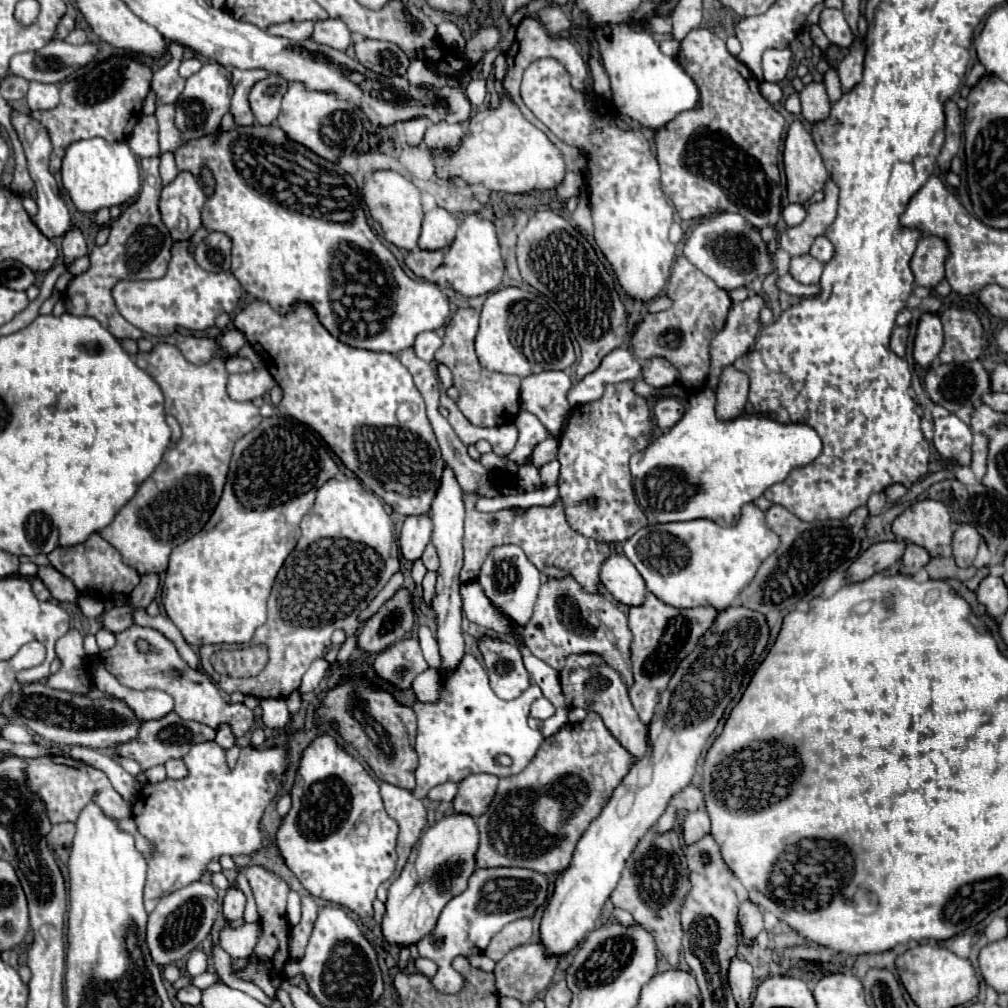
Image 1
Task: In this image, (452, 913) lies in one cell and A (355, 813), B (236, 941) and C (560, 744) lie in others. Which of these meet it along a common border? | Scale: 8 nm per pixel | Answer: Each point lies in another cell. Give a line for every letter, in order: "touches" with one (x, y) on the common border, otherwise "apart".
A: apart
B: apart
C: touches (515, 867)

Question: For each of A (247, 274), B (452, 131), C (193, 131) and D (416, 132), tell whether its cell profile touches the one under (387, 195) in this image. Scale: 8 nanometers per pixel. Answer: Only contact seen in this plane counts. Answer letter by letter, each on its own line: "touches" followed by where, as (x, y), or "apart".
A: touches (377, 233)
B: apart
C: apart
D: apart

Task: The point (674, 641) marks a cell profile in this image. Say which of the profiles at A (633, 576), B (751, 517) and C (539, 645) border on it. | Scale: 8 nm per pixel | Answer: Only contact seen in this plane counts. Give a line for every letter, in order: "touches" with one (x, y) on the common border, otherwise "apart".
A: touches (640, 603)
B: touches (680, 607)
C: touches (629, 648)

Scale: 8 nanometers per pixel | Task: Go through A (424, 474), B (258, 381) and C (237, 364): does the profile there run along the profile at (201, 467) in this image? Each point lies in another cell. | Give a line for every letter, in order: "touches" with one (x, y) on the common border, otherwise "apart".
A: touches (241, 333)
B: touches (235, 399)
C: touches (226, 361)

